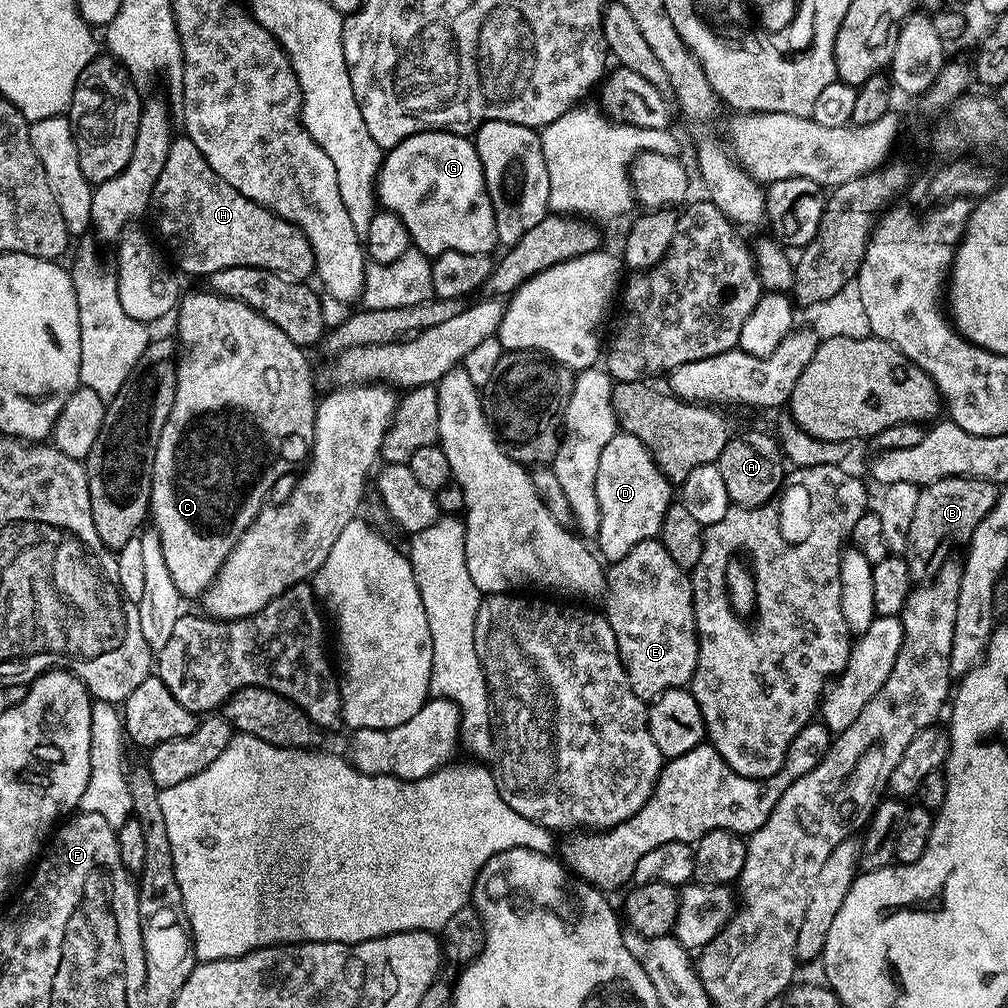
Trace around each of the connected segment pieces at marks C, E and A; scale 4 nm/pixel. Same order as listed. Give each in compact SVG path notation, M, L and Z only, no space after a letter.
M204 290L181 295L178 301L176 332L178 344L183 351L179 353L176 366L176 389L174 390L174 406L170 410L170 418L166 418L166 426L162 426L162 434L158 438L158 446L154 450L154 466L152 467L152 489L150 490L150 524L161 536L162 555L174 586L180 591L181 597L203 597L204 591L212 585L212 580L218 574L222 562L234 550L236 543L246 534L246 530L258 518L258 514L269 503L268 495L272 487L287 474L291 468L299 469L307 461L314 442L314 422L316 421L316 405L318 395L312 385L312 368L304 357L305 349L290 340L272 322L260 312L252 309L241 300L220 296L219 293Z
M659 539L638 542L606 572L603 611L614 630L634 694L651 702L671 688L688 688L698 666L698 638L689 573L666 554Z
M752 430L742 433L739 431L733 435L719 455L716 465L724 479L731 503L741 508L759 508L779 493L778 488L784 478L786 460L775 437L773 439L764 432Z

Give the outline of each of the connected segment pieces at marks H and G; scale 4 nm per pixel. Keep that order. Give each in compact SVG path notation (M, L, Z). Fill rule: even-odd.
M183 134L177 135L170 146L170 154L166 154L166 162L162 166L162 174L158 174L158 182L154 182L151 211L156 211L156 228L164 239L163 247L172 251L176 259L175 267L189 272L192 276L207 277L216 271L224 271L228 267L260 267L270 272L277 272L290 281L307 281L316 271L314 250L289 220L276 216L269 208L263 208L258 202L238 194L230 182L218 178L214 170L202 158L202 150L190 142Z
M419 132L387 149L380 161L380 172L376 175L374 195L381 209L395 212L405 224L415 251L429 258L435 258L446 250L491 253L498 241L494 206L490 202L483 173L478 150L467 135L458 132Z

